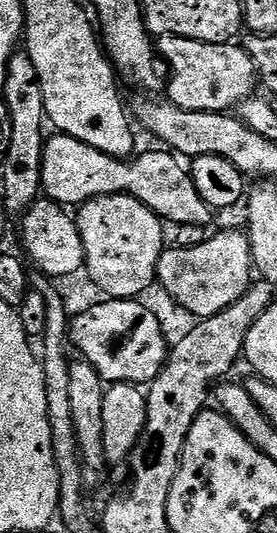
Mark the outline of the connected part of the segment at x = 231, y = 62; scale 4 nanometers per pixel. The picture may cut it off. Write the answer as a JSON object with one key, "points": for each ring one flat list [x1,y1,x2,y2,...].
{"points":[[163,36,158,39,157,50,169,67,169,81,166,97,174,106,182,110,213,112,222,114,231,112,239,103,252,97,257,79,253,62,246,50,239,44,209,44,188,38]]}

